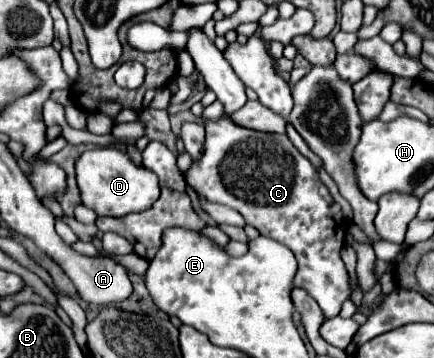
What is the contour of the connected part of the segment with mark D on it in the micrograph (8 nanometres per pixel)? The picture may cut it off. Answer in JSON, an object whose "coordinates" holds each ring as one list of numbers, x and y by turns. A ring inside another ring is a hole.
{"coordinates":[[95,148,83,152,77,162,77,184,81,190,81,202,95,210,97,216,125,216,131,212,147,210,159,198,159,184,155,172,145,166,133,164,127,152,117,148]]}

